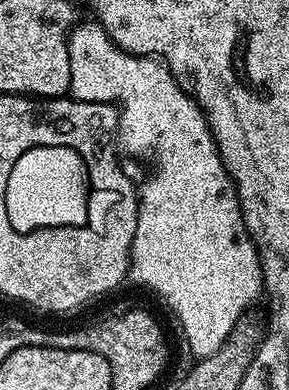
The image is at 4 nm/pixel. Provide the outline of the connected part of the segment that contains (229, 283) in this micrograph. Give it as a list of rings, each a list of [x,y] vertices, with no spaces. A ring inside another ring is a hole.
[[[96,21],[78,22],[69,32],[69,60],[71,85],[68,94],[88,103],[116,105],[119,114],[115,143],[120,154],[154,167],[153,176],[149,175],[139,187],[128,278],[150,287],[177,314],[192,358],[206,359],[225,344],[238,319],[248,312],[245,310],[249,307],[249,267],[256,268],[259,260],[257,247],[241,216],[237,189],[223,165],[205,112],[196,99],[177,84],[177,77],[160,58],[120,51]]]

